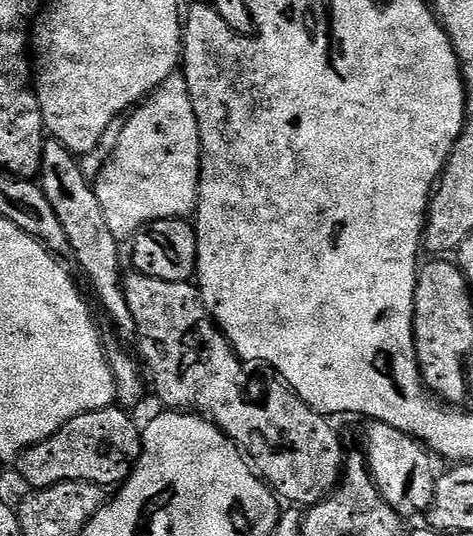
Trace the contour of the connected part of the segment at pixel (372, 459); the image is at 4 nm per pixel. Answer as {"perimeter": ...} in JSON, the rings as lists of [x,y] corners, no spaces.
{"perimeter":[[[370,421],[365,426],[366,465],[370,468],[370,475],[380,489],[384,501],[388,501],[388,505],[392,505],[392,509],[396,509],[400,516],[425,516],[436,502],[440,474],[439,468],[434,468],[436,459],[430,448],[400,429],[392,429],[392,425]]]}

